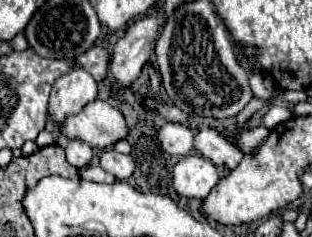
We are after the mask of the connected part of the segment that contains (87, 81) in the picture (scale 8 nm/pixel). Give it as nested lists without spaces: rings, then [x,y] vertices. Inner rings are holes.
[[[75,68],[55,82],[49,98],[49,118],[61,128],[67,116],[81,112],[85,104],[95,100],[97,82],[83,68]]]

